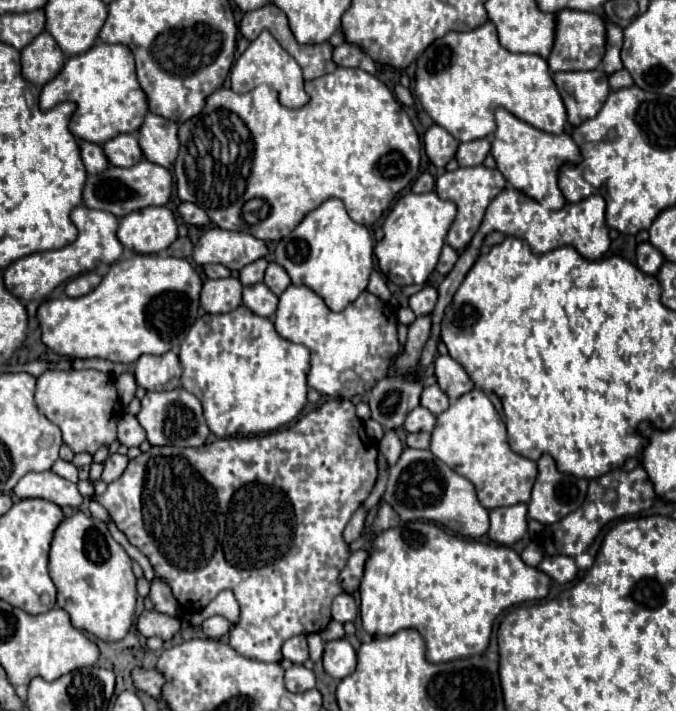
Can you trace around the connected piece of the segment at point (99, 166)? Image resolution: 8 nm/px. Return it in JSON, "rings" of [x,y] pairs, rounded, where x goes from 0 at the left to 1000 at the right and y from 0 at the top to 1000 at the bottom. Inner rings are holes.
{"rings":[[[118,198],[115,204],[118,204],[118,218],[124,226],[124,235],[133,246],[142,246],[142,241],[154,241],[154,235],[160,235],[160,224],[148,204],[130,201],[130,198]]]}

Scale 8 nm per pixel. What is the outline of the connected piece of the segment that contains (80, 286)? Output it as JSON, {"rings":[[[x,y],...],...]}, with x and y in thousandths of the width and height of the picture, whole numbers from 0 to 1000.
{"rings":[[[130,381],[124,387],[115,387],[109,390],[107,395],[101,395],[98,401],[98,415],[101,418],[118,418],[118,415],[127,415],[130,409],[136,409],[145,398],[151,395],[151,390],[139,381]]]}

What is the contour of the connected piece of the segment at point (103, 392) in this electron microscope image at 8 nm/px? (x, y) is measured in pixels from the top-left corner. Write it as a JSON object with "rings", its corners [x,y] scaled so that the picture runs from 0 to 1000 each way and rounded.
{"rings":[[[71,519],[53,536],[53,570],[56,578],[89,601],[95,623],[109,640],[139,640],[148,629],[172,620],[172,595],[180,581],[180,570],[172,553],[169,533],[145,519]]]}

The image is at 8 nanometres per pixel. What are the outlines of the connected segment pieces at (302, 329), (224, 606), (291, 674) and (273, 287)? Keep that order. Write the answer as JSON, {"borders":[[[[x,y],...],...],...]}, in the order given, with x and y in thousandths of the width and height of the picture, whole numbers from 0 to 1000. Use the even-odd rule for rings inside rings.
{"borders":[[[[429,401],[411,421],[414,423],[405,449],[408,466],[420,477],[459,491],[456,544],[485,558],[521,561],[524,556],[541,553],[568,527],[574,527],[580,505],[592,496],[586,471],[589,451],[586,435],[580,429],[565,426],[550,412],[538,409],[509,437],[494,440],[464,409],[450,401]]],[[[328,831],[311,851],[305,851],[299,859],[287,862],[287,865],[272,865],[272,868],[281,868],[284,871],[284,882],[296,882],[296,876],[314,865],[328,865],[334,868],[340,876],[352,876],[355,873],[355,851],[346,840],[343,831]]],[[[429,938],[423,941],[423,969],[432,972],[432,975],[447,975],[447,972],[456,972],[456,969],[464,969],[464,947],[456,941],[456,938]]],[[[405,367],[396,370],[396,378],[393,378],[393,387],[391,387],[391,401],[405,412],[405,415],[414,415],[426,401],[429,401],[429,390],[426,384]]]]}

